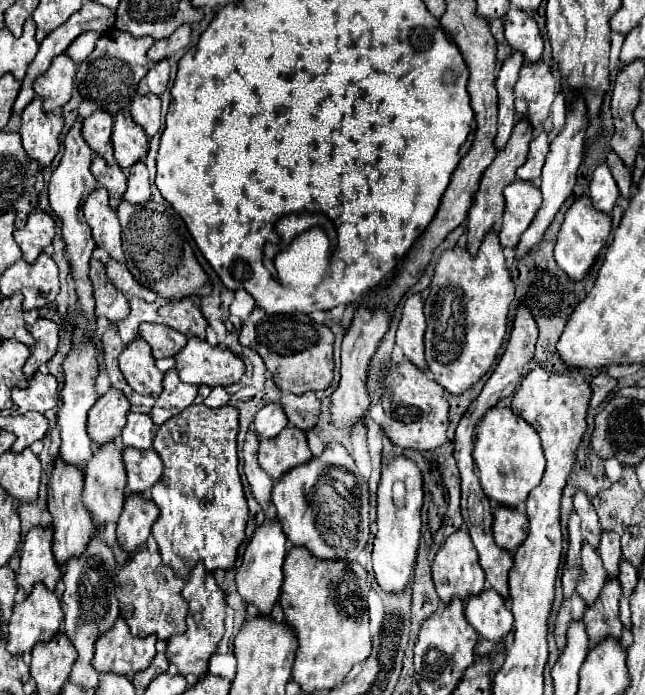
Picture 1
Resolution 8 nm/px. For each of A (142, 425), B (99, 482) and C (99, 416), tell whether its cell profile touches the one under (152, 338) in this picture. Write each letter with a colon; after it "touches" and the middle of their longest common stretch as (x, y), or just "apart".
A: apart
B: apart
C: apart

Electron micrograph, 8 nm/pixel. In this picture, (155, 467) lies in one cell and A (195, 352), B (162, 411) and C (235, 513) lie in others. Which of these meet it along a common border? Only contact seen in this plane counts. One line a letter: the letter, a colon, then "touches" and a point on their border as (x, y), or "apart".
A: apart
B: apart
C: touches (162, 469)

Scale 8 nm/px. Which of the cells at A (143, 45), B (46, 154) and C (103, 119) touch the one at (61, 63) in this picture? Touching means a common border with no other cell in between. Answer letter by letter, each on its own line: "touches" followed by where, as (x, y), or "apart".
A: touches (75, 75)
B: touches (42, 104)
C: apart

